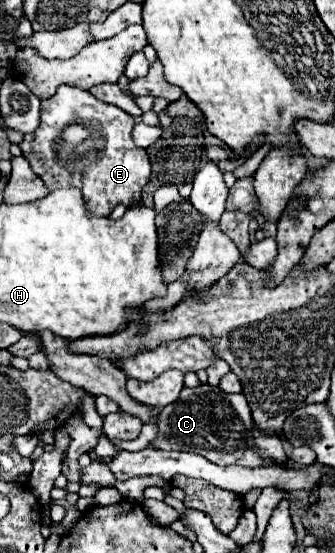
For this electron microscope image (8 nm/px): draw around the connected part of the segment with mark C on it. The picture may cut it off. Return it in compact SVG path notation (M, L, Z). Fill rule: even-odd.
M201 384L197 388L183 388L179 400L165 406L159 418L157 440L151 444L161 450L183 450L199 454L219 466L271 466L277 464L273 458L263 458L257 452L253 440L253 416L243 394L225 394L219 388Z

